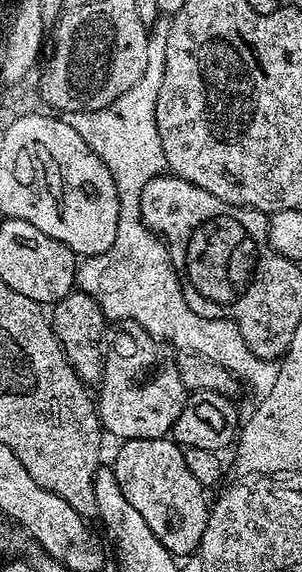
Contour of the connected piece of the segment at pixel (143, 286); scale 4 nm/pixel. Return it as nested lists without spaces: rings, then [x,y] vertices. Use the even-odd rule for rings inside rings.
[[[157,22],[149,30],[148,44],[146,45],[146,69],[142,69],[142,77],[118,97],[118,101],[110,101],[102,109],[93,111],[65,111],[62,117],[98,157],[102,157],[102,165],[110,169],[114,177],[114,185],[118,189],[118,229],[114,233],[114,243],[101,255],[87,256],[79,264],[76,272],[76,282],[79,290],[86,292],[104,310],[105,320],[124,319],[136,323],[147,335],[152,335],[161,341],[167,341],[173,348],[181,352],[193,351],[202,357],[206,357],[210,362],[222,365],[227,371],[232,372],[237,380],[249,383],[257,393],[263,393],[274,385],[277,364],[270,359],[259,359],[247,345],[244,344],[242,333],[237,329],[236,324],[231,319],[207,319],[198,317],[186,305],[182,297],[180,279],[176,275],[176,270],[172,264],[172,259],[168,255],[168,247],[163,239],[147,227],[140,220],[140,198],[142,189],[146,187],[146,181],[154,177],[165,174],[168,162],[166,153],[162,153],[162,137],[158,137],[158,125],[156,124],[156,102],[158,101],[158,89],[162,81],[162,73],[166,65],[166,37],[168,36],[168,23]]]

